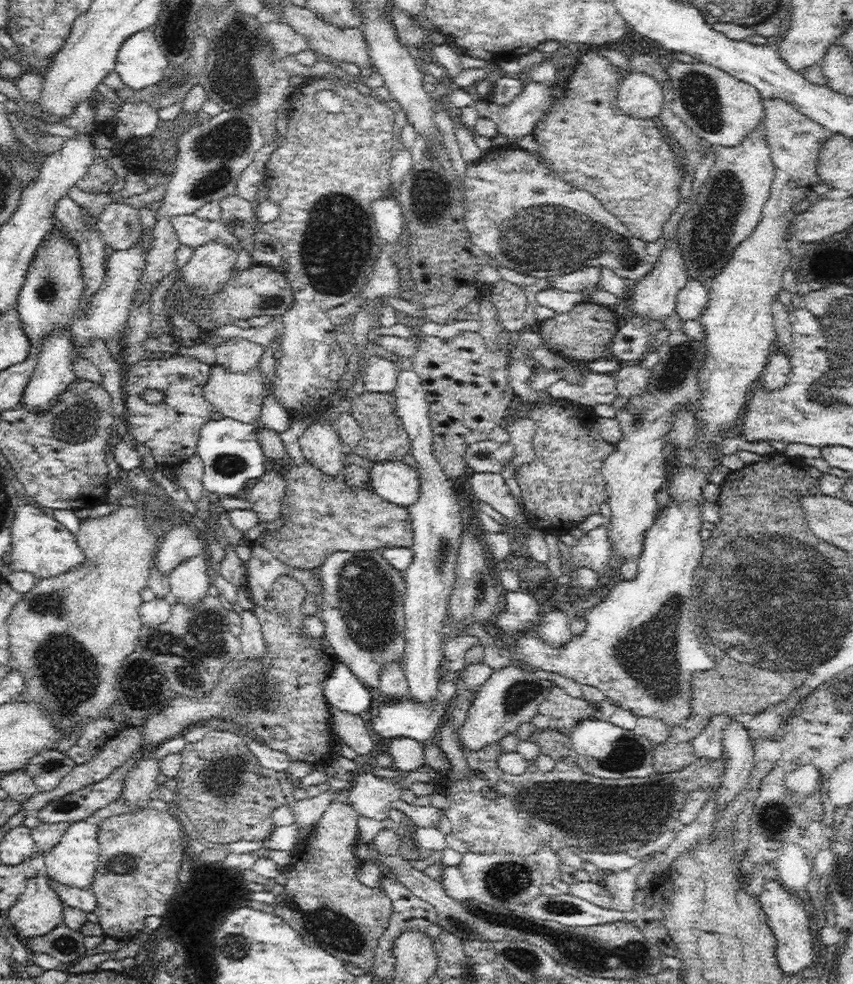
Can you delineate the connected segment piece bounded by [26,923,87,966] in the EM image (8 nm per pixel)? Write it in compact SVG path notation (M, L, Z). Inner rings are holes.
M62 923L44 936L32 937L26 949L32 954L48 954L66 966L78 963L87 956L84 937L81 931L72 930Z

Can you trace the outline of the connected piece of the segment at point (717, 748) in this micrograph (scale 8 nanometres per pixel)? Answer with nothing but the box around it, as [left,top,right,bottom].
[693,714,734,760]

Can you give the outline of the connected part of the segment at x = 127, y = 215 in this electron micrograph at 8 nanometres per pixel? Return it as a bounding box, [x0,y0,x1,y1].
[96,203,145,251]

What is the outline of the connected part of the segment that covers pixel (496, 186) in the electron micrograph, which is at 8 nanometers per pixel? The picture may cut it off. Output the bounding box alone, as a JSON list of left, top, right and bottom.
[462,145,689,282]

